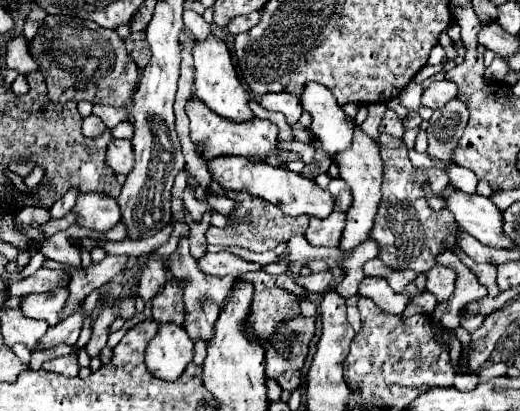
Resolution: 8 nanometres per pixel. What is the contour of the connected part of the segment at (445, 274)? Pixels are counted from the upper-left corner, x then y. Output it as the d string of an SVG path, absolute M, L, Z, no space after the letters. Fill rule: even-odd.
M435 265L425 271L425 287L437 297L437 303L445 303L455 291L455 271L443 265Z

